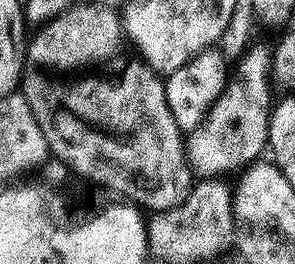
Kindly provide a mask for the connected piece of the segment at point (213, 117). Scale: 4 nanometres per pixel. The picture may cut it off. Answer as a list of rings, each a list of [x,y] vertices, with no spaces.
[[[252,40],[245,51],[238,57],[235,66],[238,77],[231,77],[226,84],[225,90],[218,96],[218,100],[206,113],[205,119],[191,131],[186,138],[186,155],[190,163],[191,171],[197,177],[213,179],[226,176],[226,173],[239,171],[250,163],[257,161],[261,152],[265,151],[270,136],[270,110],[274,102],[270,94],[272,84],[269,79],[270,61],[272,59],[271,47]]]

